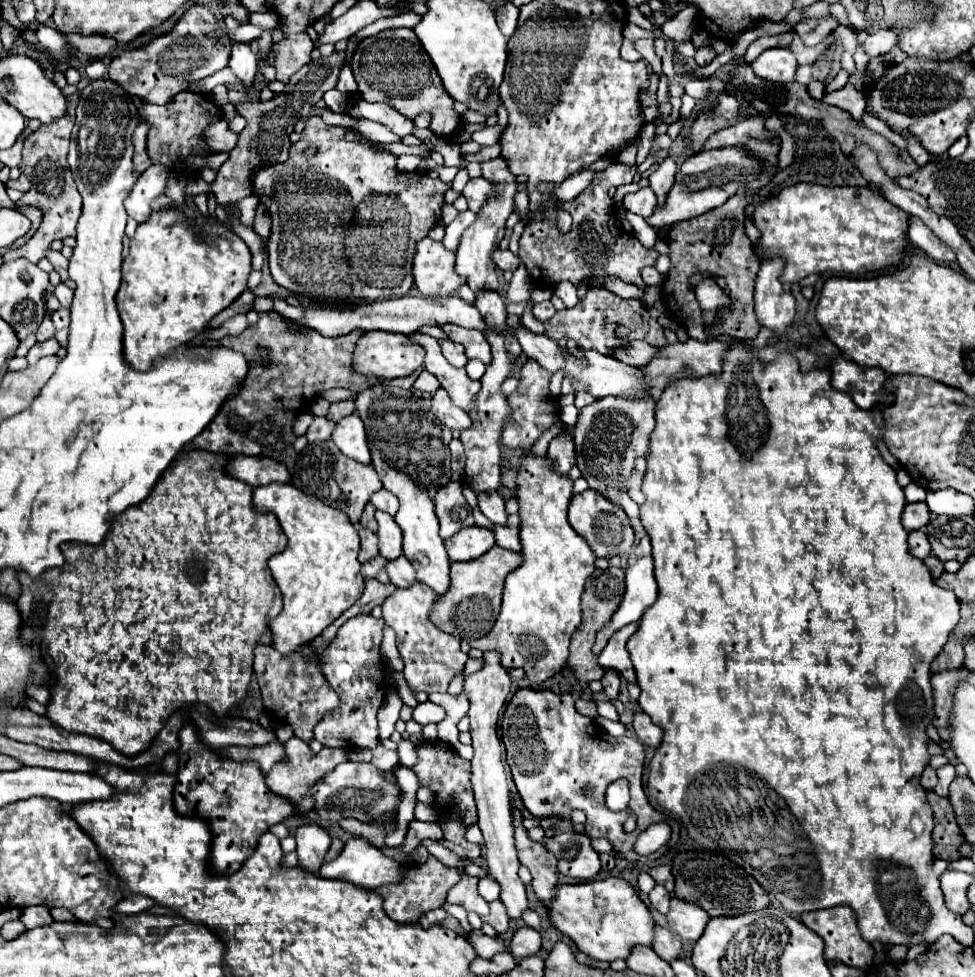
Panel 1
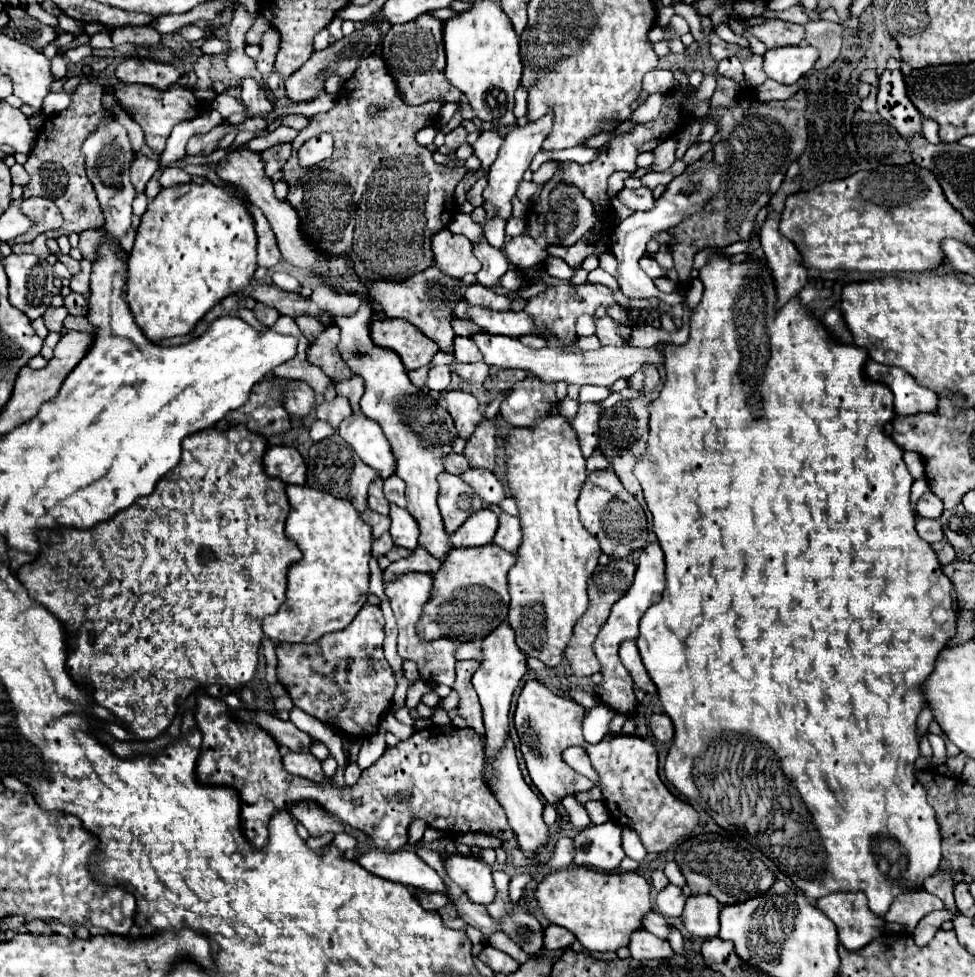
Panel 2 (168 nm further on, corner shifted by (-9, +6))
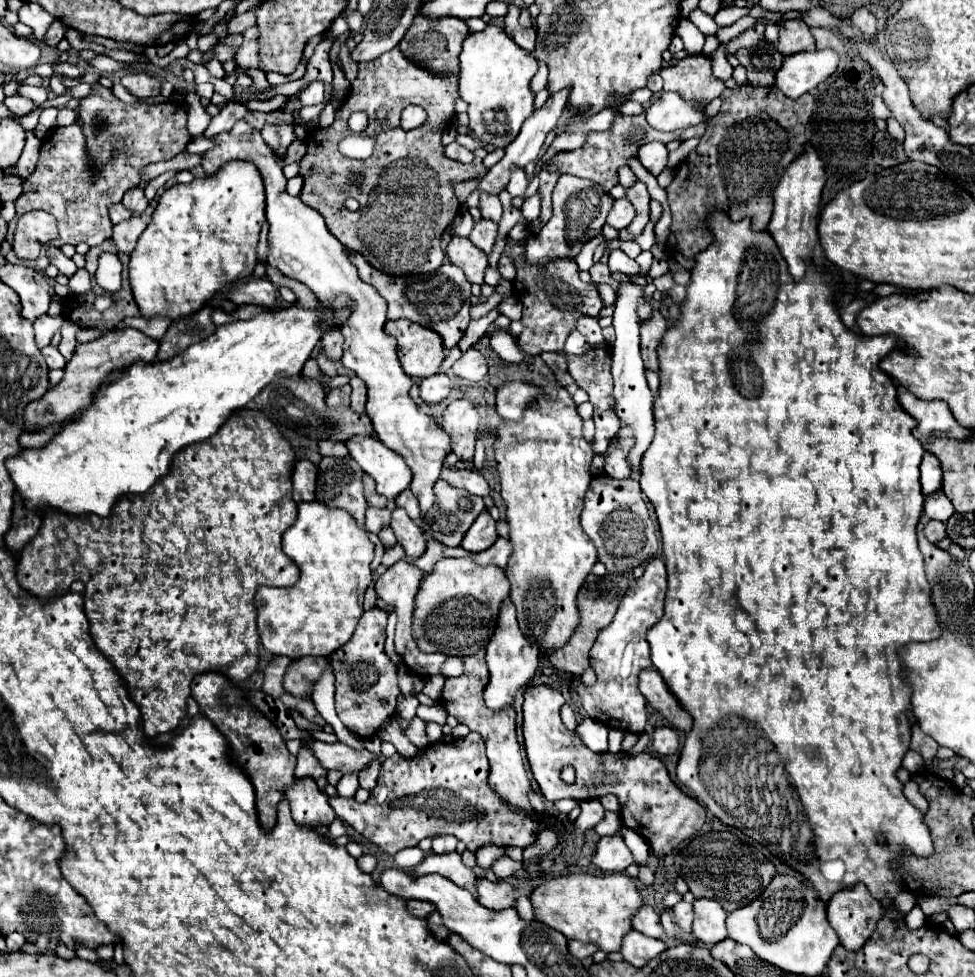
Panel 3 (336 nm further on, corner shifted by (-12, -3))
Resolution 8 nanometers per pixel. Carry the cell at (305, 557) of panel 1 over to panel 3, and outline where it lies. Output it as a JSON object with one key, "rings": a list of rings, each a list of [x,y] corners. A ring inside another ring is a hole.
{"rings":[[[297,461],[293,469],[293,499],[299,505],[297,521],[283,533],[283,551],[293,559],[299,567],[301,575],[293,587],[259,587],[255,593],[257,607],[257,627],[261,635],[261,643],[267,651],[275,655],[285,655],[289,659],[301,659],[307,655],[331,655],[335,649],[345,645],[363,613],[363,595],[373,581],[371,561],[373,561],[373,543],[367,533],[353,523],[353,517],[343,509],[333,509],[315,501],[315,485],[317,485],[317,467],[311,461]]]}

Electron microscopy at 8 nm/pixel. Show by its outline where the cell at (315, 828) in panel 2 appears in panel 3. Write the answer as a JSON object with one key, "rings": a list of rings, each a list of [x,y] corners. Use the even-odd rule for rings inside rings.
{"rings":[[[311,777],[295,779],[295,783],[285,789],[285,797],[291,801],[293,819],[299,825],[329,825],[335,819],[335,811],[331,809],[327,795]]]}

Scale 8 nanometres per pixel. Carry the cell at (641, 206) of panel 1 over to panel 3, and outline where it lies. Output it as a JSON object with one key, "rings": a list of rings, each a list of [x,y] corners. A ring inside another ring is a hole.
{"rings":[[[617,199],[607,215],[607,225],[613,229],[623,229],[627,227],[635,217],[635,207],[627,199]]]}

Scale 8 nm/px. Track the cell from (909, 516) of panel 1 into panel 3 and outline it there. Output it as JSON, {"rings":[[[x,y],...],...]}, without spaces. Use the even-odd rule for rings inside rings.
{"rings":[[[939,489],[935,493],[931,493],[927,499],[925,499],[925,515],[929,519],[937,519],[937,521],[947,521],[951,515],[953,515],[953,505],[951,501],[945,497],[945,493]]]}

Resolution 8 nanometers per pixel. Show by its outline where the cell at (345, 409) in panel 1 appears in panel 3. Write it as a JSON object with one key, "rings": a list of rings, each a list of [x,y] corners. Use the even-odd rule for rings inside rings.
{"rings":[[[351,377],[351,387],[353,387],[351,409],[361,413],[361,411],[365,411],[365,403],[367,403],[367,387],[359,377]]]}

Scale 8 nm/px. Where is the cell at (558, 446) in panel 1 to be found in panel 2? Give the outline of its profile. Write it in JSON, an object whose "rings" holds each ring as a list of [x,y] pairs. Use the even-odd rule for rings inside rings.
{"rings":[[[596,402],[580,404],[576,418],[572,420],[572,428],[578,434],[582,456],[588,458],[596,450],[596,438],[598,438],[598,416],[602,414],[602,408]]]}

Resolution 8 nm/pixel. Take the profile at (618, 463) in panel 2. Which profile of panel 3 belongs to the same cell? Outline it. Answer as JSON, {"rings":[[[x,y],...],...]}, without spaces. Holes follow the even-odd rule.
{"rings":[[[621,437],[621,439],[613,439],[613,443],[609,445],[609,453],[605,453],[605,473],[613,479],[627,479],[633,477],[633,471],[629,469],[629,463],[625,461],[625,455],[629,453],[629,449],[633,447],[633,439],[629,437]]]}

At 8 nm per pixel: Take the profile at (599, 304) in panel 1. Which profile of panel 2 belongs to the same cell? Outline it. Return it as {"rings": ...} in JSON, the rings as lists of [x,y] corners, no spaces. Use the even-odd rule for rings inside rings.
{"rings":[[[546,272],[540,280],[544,280],[548,284],[548,290],[528,300],[526,312],[530,312],[530,316],[534,316],[534,324],[538,324],[538,328],[546,328],[546,332],[560,334],[560,336],[564,336],[564,340],[574,338],[574,322],[578,320],[580,314],[596,314],[598,306],[602,306],[604,310],[608,310],[610,306],[618,306],[614,300],[614,290],[610,290],[602,284],[582,284],[582,286],[574,288],[570,284],[570,280],[558,280],[558,278],[548,276]]]}

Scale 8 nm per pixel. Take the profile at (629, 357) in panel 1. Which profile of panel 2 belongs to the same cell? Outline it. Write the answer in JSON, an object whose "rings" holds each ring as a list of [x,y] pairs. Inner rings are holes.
{"rings":[[[602,316],[596,320],[596,336],[604,346],[630,346],[632,338],[624,338],[618,334],[618,328],[622,324],[612,320],[610,316]]]}

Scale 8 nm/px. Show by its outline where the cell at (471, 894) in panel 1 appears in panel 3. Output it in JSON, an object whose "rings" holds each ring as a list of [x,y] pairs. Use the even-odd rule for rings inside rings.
{"rings":[[[447,853],[447,855],[425,855],[425,859],[413,869],[413,877],[421,877],[421,875],[429,875],[429,873],[439,873],[443,877],[447,877],[449,881],[453,881],[455,885],[471,891],[477,897],[477,889],[475,889],[475,881],[477,875],[473,869],[465,867],[461,863],[461,855],[459,853]]]}

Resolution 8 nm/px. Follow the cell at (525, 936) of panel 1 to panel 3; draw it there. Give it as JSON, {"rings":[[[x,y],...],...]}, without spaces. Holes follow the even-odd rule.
{"rings":[[[569,941],[569,949],[573,951],[575,957],[579,959],[585,959],[585,957],[591,957],[593,953],[597,953],[597,945],[591,945],[591,943],[581,943],[581,941]]]}

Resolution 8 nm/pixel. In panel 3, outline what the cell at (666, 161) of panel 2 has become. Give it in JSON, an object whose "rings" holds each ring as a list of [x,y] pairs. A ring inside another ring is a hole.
{"rings":[[[657,141],[655,143],[645,143],[637,151],[637,159],[653,175],[659,175],[667,167],[667,149],[665,149],[663,143],[657,143]]]}

